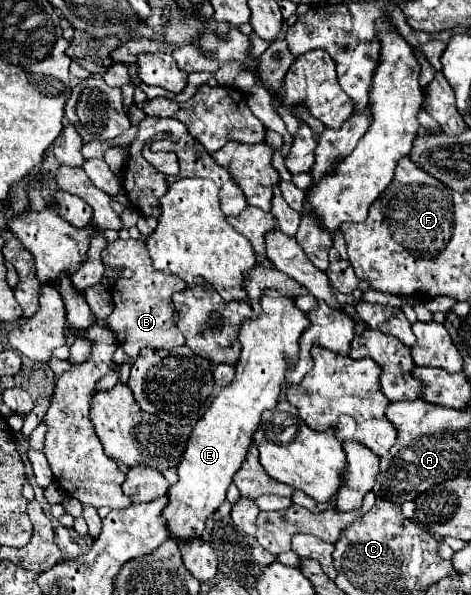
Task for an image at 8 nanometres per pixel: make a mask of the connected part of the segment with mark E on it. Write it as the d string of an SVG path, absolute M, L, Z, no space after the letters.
M266 289L262 293L260 307L262 307L262 313L256 319L244 321L240 327L238 341L240 341L242 349L240 349L240 359L236 363L236 377L228 387L224 387L216 395L216 399L212 401L212 405L204 413L204 417L192 429L188 447L184 451L180 465L178 465L178 483L172 485L168 491L168 505L164 507L162 517L166 521L170 537L178 545L190 541L192 537L200 537L206 529L206 519L226 501L226 491L232 483L234 473L240 469L242 461L246 459L248 445L252 443L252 435L256 433L256 429L260 425L260 415L266 409L274 409L274 405L278 403L282 385L286 381L286 371L292 369L294 367L292 363L296 363L296 359L298 359L298 339L300 339L302 331L310 325L308 315L296 307L294 297L280 295L276 289Z

